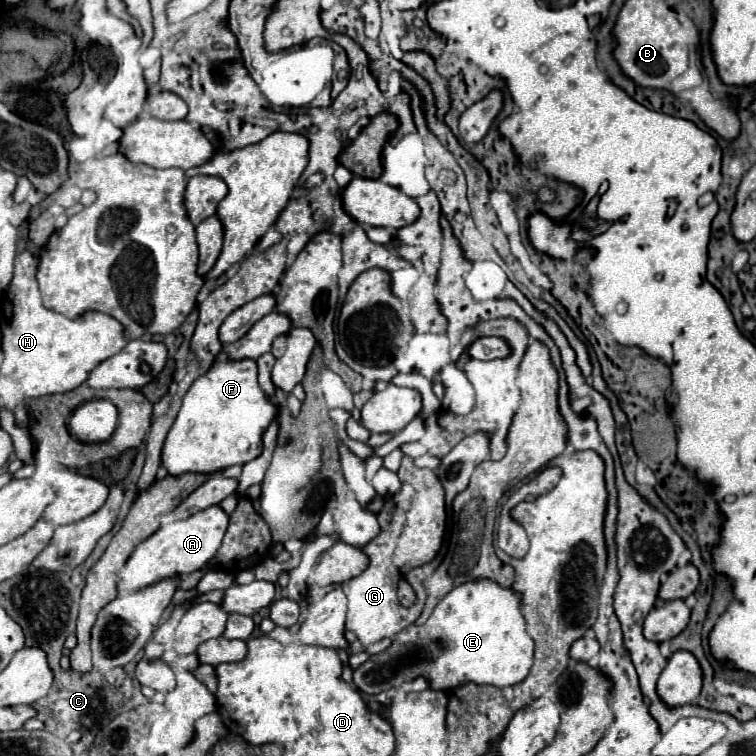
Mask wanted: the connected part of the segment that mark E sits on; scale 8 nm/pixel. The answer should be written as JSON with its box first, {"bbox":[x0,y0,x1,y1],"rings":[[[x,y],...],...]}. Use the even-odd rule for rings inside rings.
{"bbox":[353,578,535,696],"rings":[[[475,578],[451,590],[423,626],[407,626],[393,638],[393,644],[385,652],[361,664],[353,672],[353,684],[367,696],[375,696],[415,676],[429,678],[435,690],[455,690],[467,682],[505,688],[519,684],[529,674],[533,650],[535,642],[527,634],[519,592],[503,588],[491,578]],[[375,670],[381,674],[389,670],[395,676],[373,676]]]}

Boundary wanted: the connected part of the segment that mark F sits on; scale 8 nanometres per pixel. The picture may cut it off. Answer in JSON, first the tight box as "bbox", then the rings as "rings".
{"bbox":[163,358,277,474],"rings":[[[227,358],[225,362],[215,362],[207,374],[191,384],[183,398],[179,416],[167,434],[163,462],[169,474],[215,472],[233,464],[247,464],[261,456],[263,434],[277,412],[277,406],[265,398],[257,384],[255,360],[243,358],[231,362],[231,358]]]}

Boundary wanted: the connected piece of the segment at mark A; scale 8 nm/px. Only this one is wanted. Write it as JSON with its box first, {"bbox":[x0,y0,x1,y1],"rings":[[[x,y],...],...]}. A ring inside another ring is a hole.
{"bbox":[119,506,229,592],"rings":[[[209,506],[207,510],[201,510],[199,514],[193,514],[183,520],[173,520],[171,514],[173,512],[162,518],[159,530],[147,540],[143,540],[127,560],[125,568],[119,572],[119,592],[139,590],[161,578],[203,568],[219,550],[229,522],[229,516],[221,506]]]}

